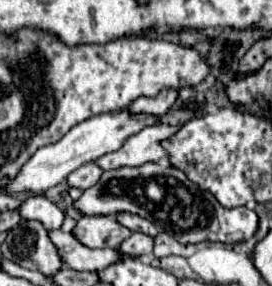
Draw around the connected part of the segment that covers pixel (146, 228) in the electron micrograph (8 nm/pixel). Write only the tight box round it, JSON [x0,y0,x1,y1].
[117,215,157,237]

